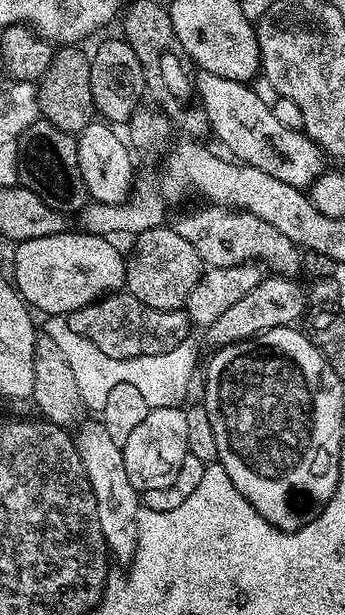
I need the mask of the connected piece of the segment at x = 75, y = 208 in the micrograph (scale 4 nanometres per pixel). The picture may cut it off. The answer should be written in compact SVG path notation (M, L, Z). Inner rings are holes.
M43 119L35 121L26 131L22 131L16 146L16 176L25 189L34 191L42 203L49 205L56 213L79 214L89 204L88 188L78 167L78 147L76 137L64 133Z

